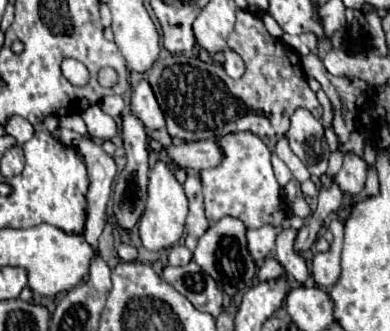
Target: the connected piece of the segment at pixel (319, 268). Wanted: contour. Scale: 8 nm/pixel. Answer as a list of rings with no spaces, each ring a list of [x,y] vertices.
[[[333,219],[329,226],[335,239],[327,253],[315,253],[311,261],[311,277],[319,287],[333,287],[341,275],[341,247],[344,242],[344,225]]]

